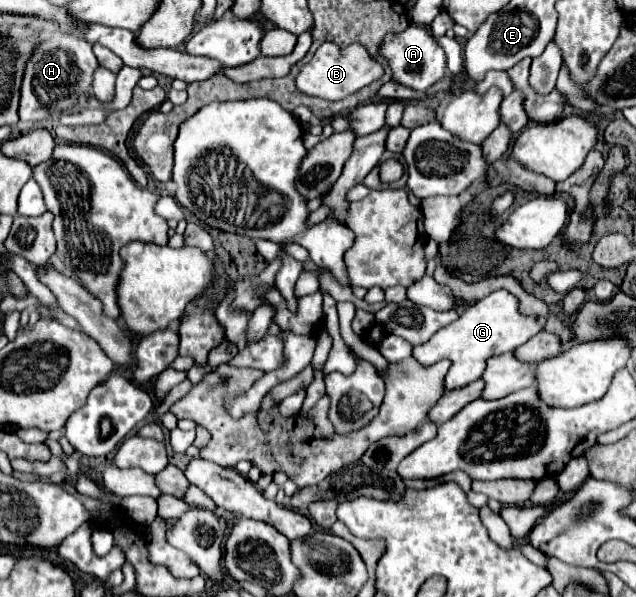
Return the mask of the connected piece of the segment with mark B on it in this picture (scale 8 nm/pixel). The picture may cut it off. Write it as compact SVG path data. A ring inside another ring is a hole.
M325 42L315 52L313 60L309 64L305 64L303 70L299 72L297 88L309 96L319 96L325 100L341 100L381 76L383 76L381 64L377 64L361 44L351 44L347 48L339 48L335 44Z

